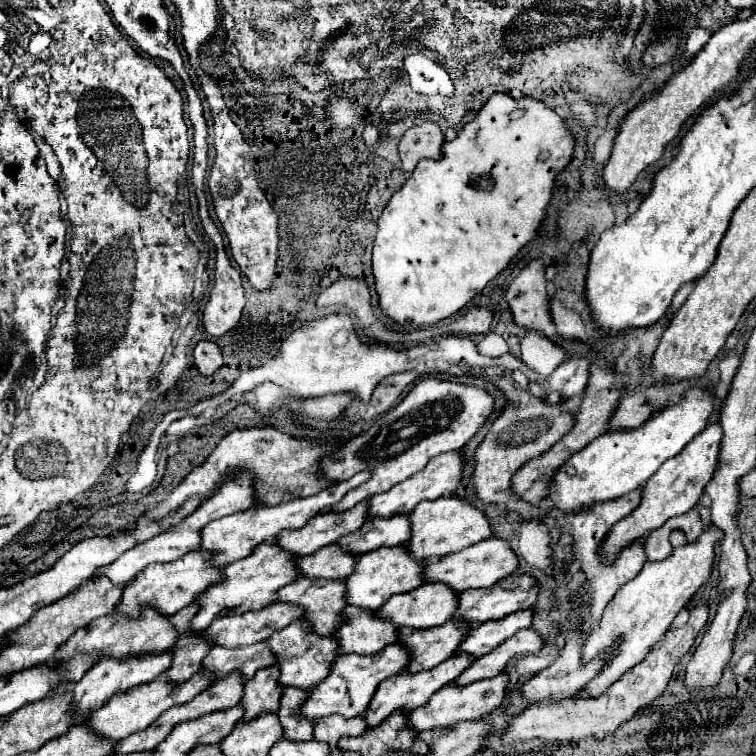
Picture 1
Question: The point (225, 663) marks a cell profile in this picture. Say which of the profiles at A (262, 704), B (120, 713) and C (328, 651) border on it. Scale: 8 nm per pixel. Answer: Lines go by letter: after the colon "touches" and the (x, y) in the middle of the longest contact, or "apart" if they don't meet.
A: touches (258, 670)
B: touches (211, 670)
C: touches (273, 651)

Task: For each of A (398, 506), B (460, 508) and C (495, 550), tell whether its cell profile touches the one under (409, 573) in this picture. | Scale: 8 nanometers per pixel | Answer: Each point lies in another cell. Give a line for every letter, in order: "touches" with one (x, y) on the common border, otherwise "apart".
A: apart
B: touches (414, 556)
C: touches (423, 572)

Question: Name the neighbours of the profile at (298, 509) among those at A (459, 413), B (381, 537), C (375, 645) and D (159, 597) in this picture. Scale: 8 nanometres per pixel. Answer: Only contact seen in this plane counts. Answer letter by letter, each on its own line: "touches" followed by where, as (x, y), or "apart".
A: touches (351, 488)
B: apart
C: apart
D: touches (213, 557)

